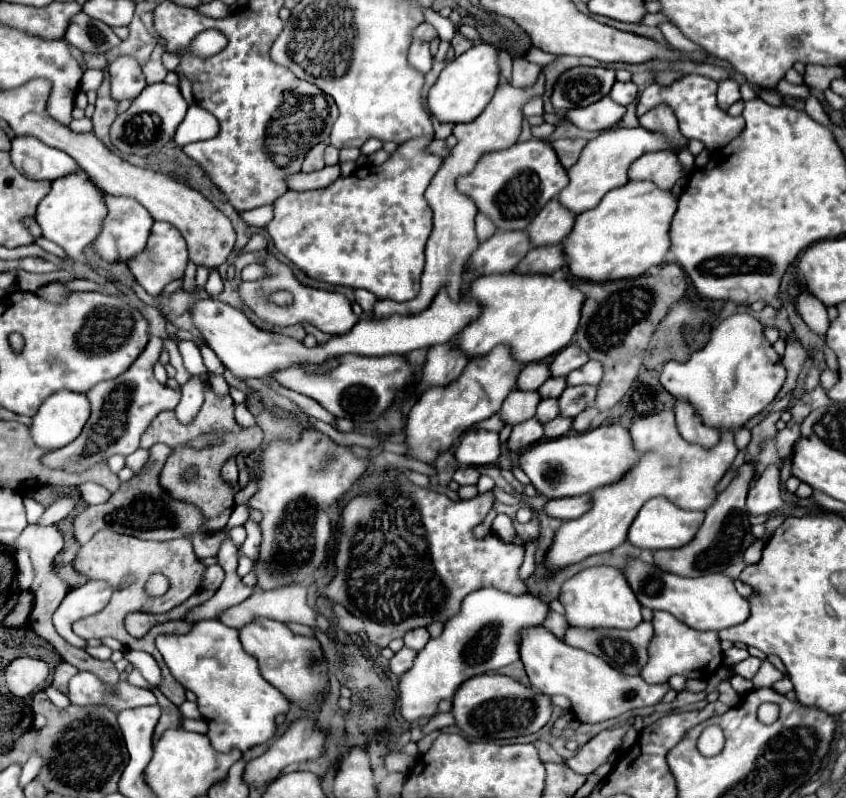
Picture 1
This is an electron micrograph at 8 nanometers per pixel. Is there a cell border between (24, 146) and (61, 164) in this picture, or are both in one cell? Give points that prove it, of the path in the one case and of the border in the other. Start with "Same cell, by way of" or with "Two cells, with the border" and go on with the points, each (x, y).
Same cell, by way of (43, 151)

